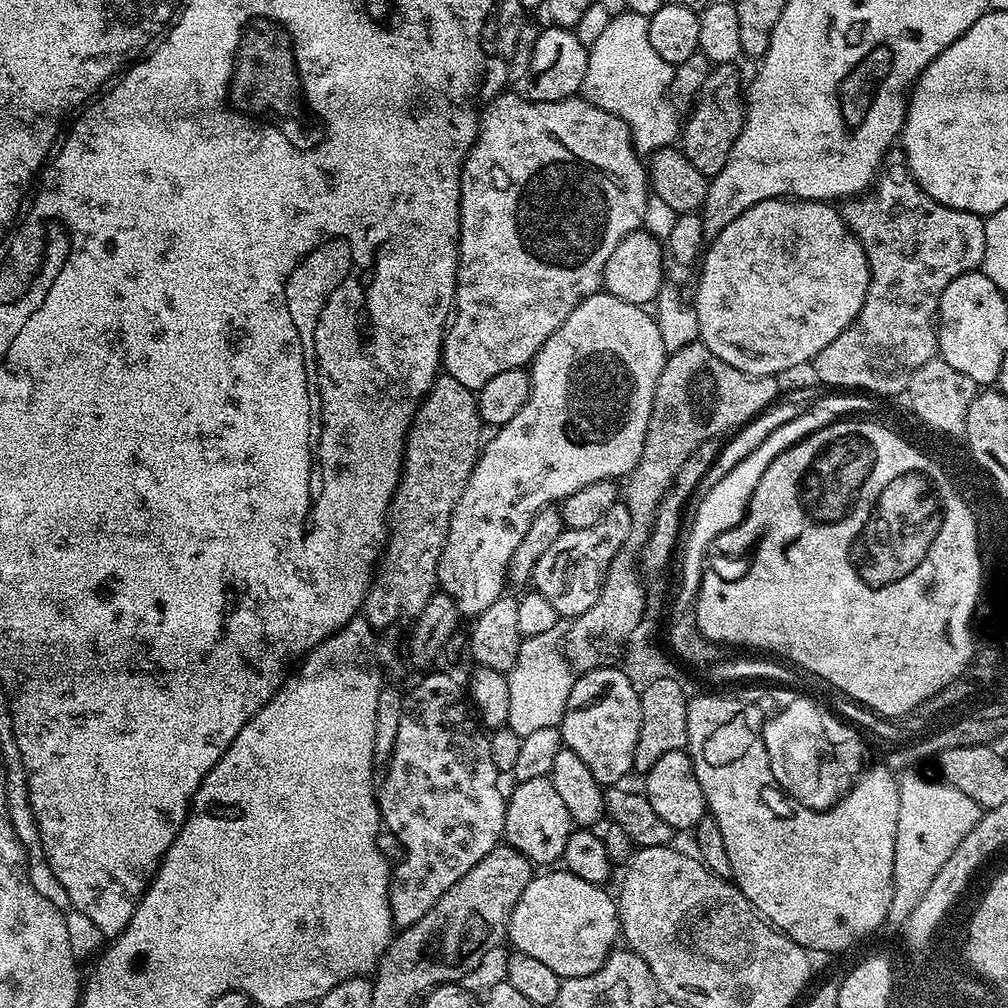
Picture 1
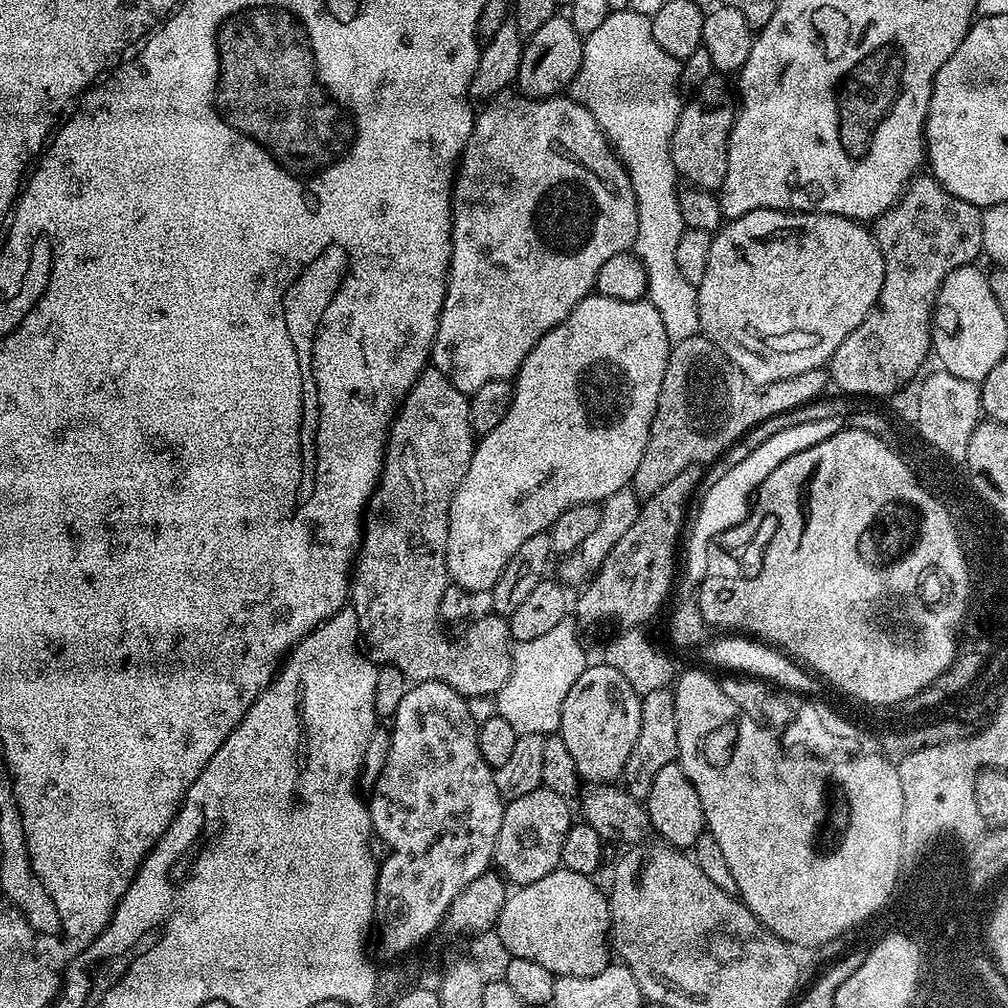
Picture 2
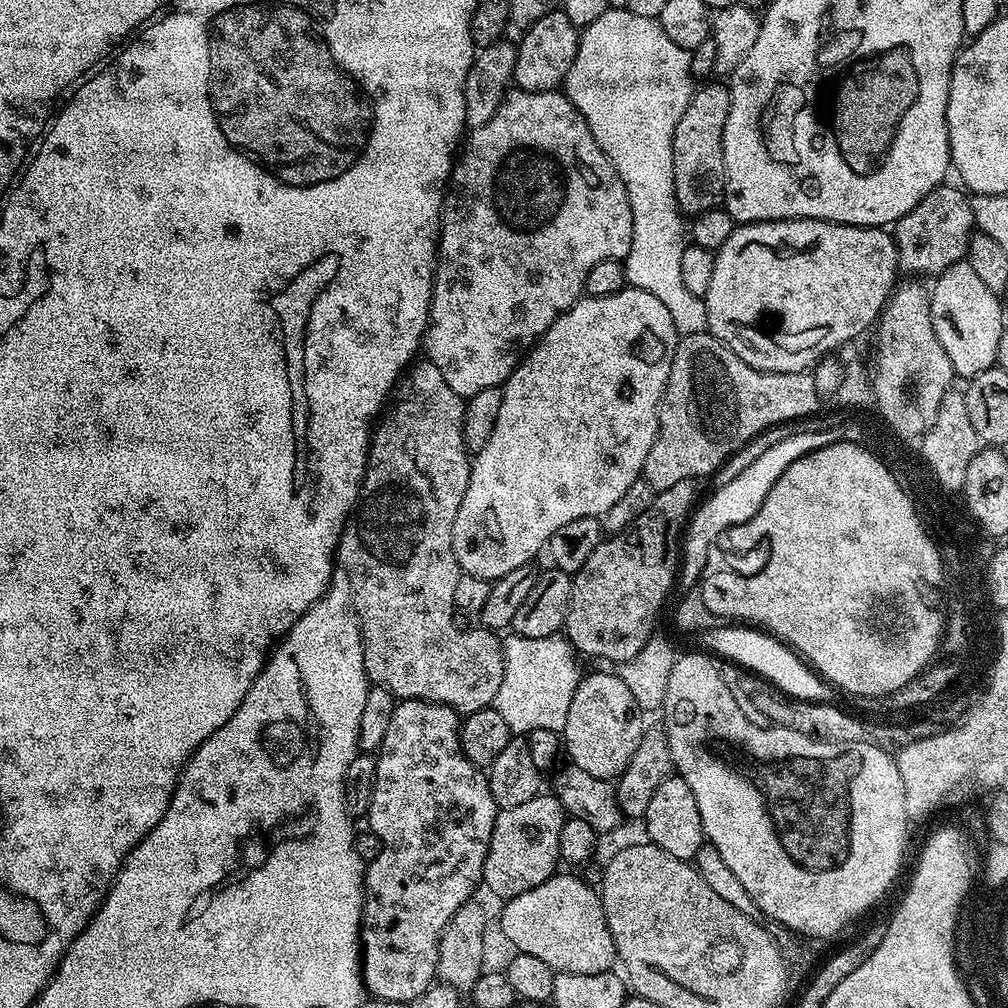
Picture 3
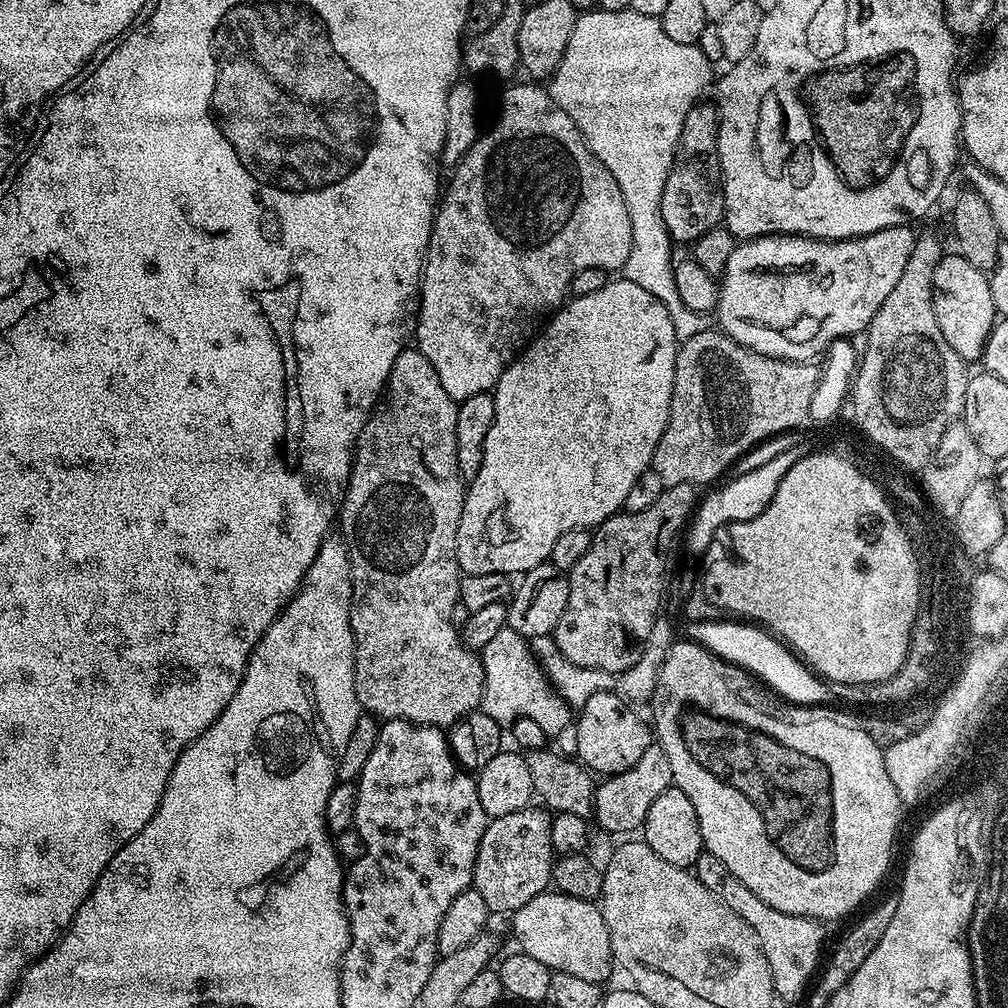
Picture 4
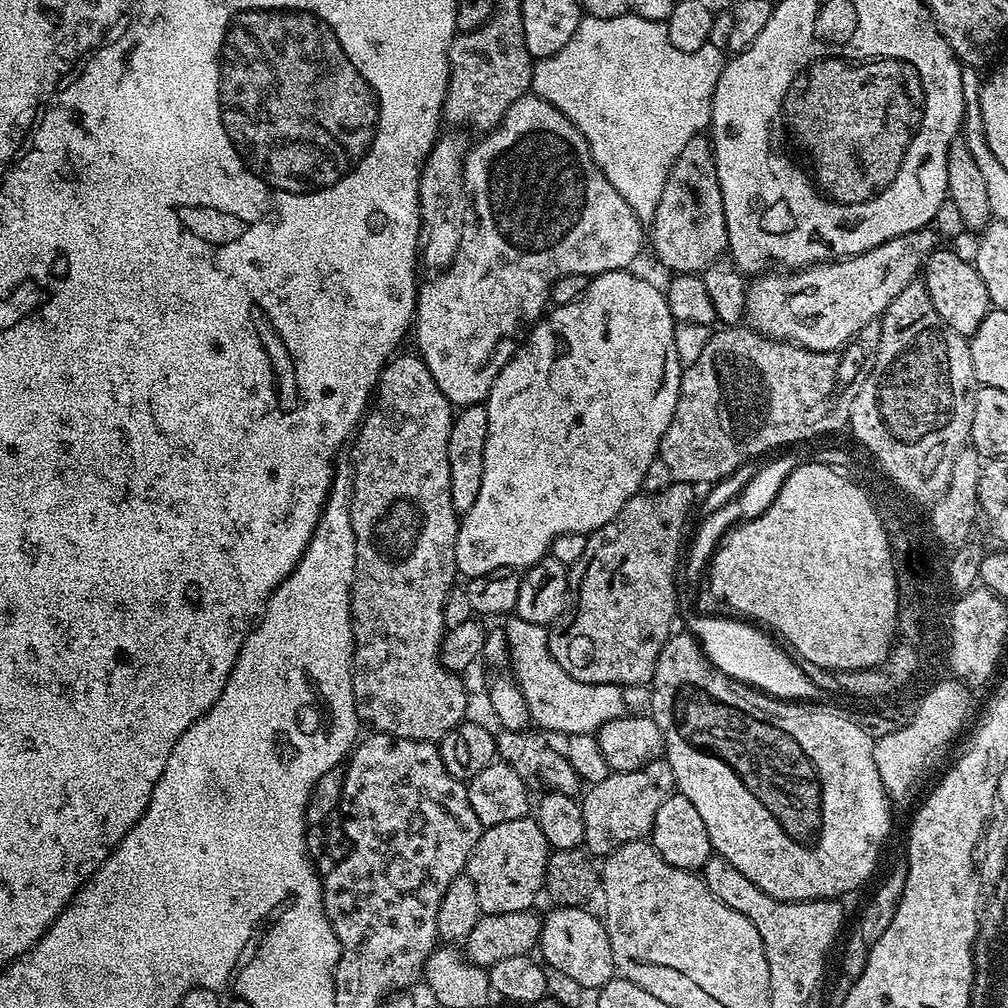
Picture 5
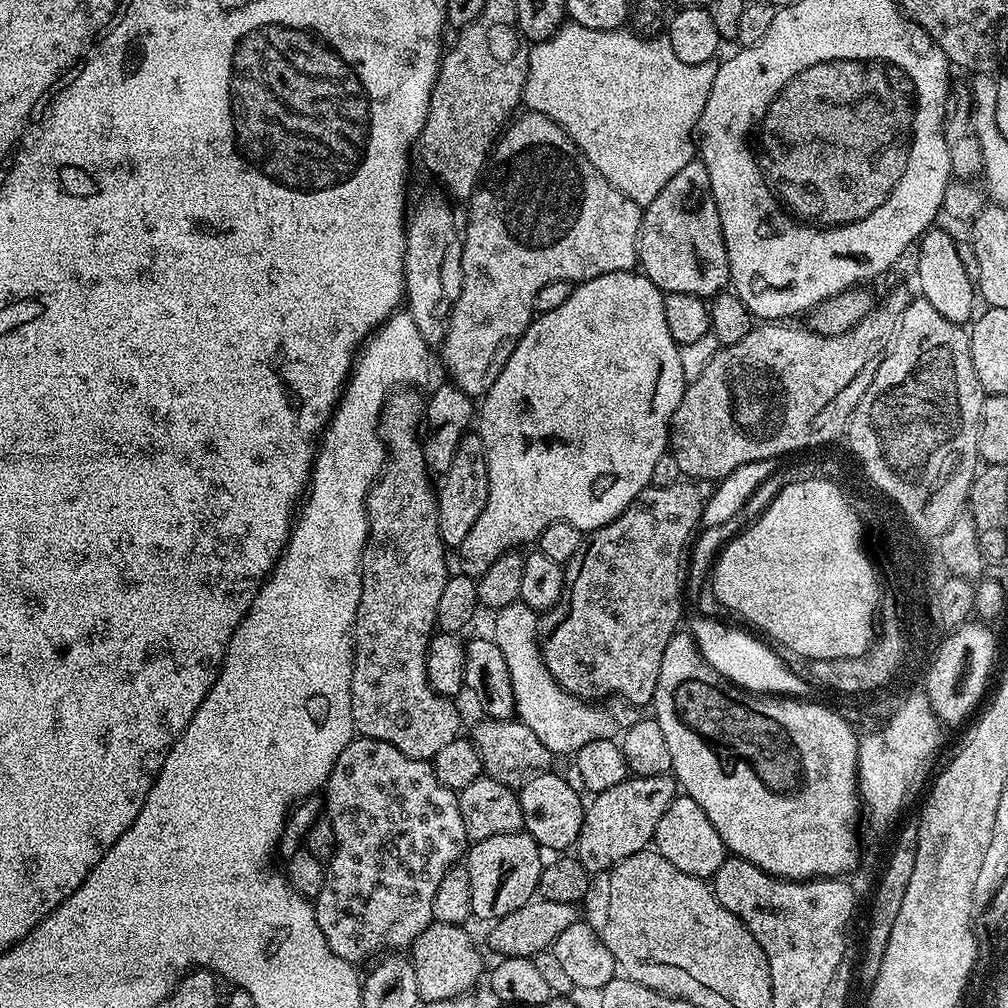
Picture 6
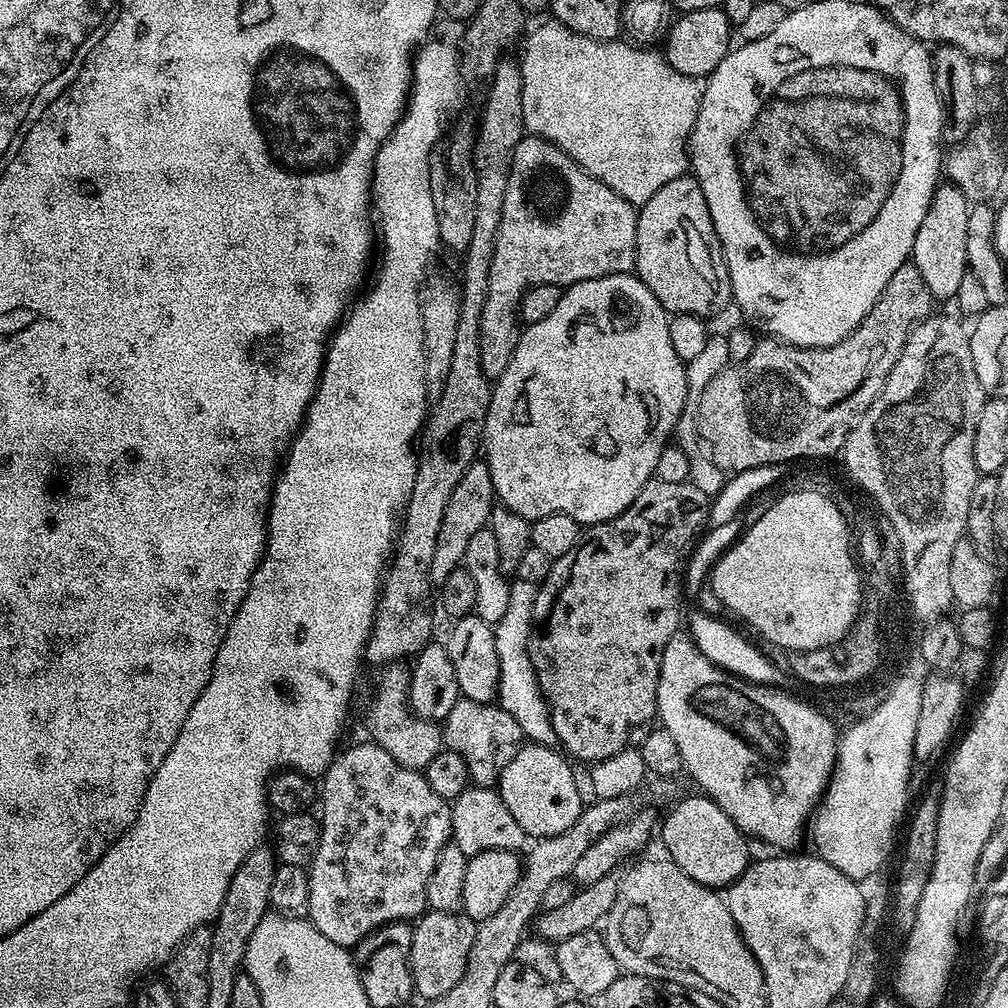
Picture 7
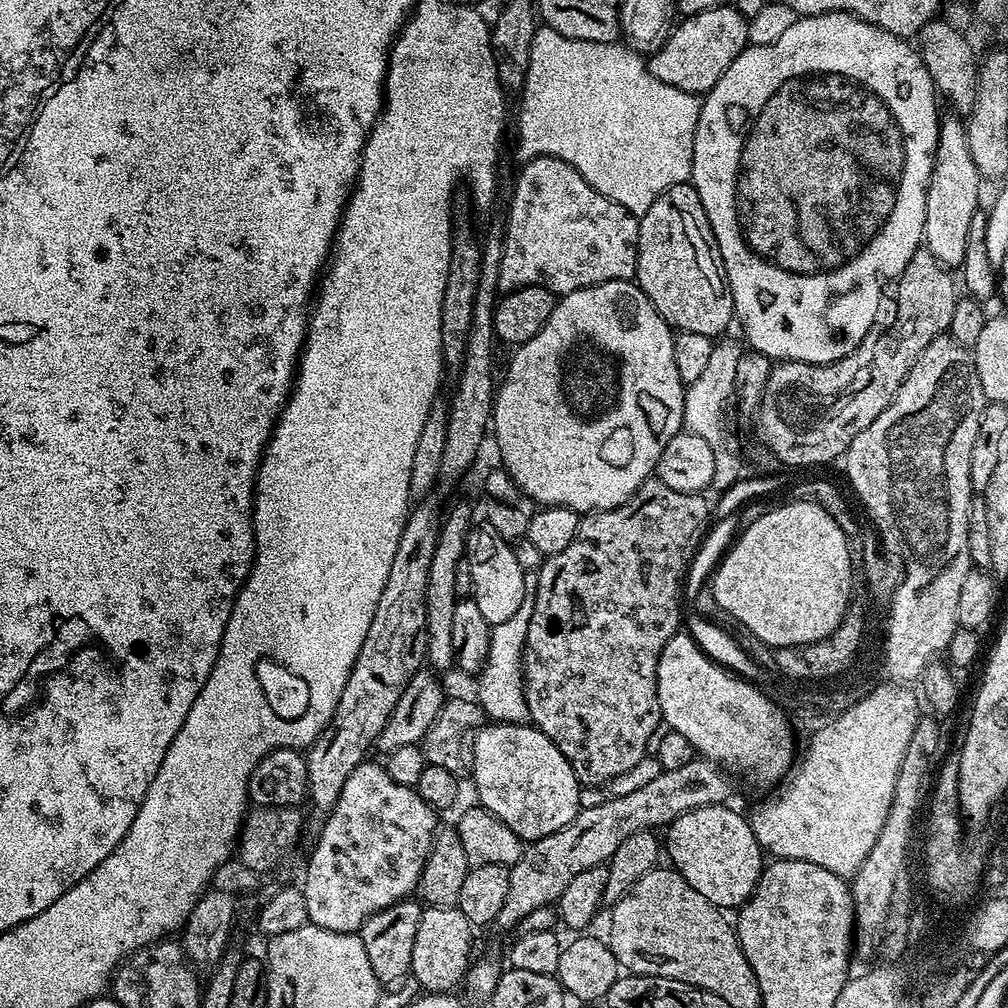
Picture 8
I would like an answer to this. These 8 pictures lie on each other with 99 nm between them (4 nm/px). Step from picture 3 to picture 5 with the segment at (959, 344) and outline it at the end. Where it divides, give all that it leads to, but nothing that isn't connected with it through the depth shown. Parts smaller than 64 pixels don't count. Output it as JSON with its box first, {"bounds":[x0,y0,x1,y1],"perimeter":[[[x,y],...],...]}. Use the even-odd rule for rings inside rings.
{"bounds":[922,247,990,338],"perimeter":[[[941,247],[928,256],[922,268],[922,279],[942,322],[946,322],[946,326],[959,336],[971,338],[990,311],[986,282],[982,282],[975,263],[968,261],[967,264],[958,253]]]}

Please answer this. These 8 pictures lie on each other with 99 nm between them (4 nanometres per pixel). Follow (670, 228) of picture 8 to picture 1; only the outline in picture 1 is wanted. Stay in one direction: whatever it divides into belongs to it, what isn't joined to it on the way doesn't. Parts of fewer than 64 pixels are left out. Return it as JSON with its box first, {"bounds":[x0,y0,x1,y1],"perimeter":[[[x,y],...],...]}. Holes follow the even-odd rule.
{"bounds":[678,62,746,178],"perimeter":[[[721,62],[709,71],[700,95],[696,97],[688,121],[682,124],[678,137],[679,147],[690,158],[690,163],[709,178],[717,176],[730,158],[730,150],[740,136],[746,115],[746,92],[740,88],[740,76],[736,73],[737,65],[732,62]]]}

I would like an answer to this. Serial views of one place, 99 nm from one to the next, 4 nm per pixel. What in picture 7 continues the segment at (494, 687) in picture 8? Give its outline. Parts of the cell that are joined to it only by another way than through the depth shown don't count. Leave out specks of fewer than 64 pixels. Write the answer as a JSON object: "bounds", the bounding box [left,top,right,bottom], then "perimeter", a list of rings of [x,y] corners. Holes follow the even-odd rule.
{"bounds":[495,579,557,746],"perimeter":[[[515,579],[509,585],[507,608],[499,615],[495,623],[495,646],[499,662],[499,690],[497,705],[506,710],[518,722],[525,739],[531,743],[552,746],[557,743],[550,710],[538,686],[537,675],[534,674],[533,663],[529,656],[529,634],[532,633],[534,602],[537,585],[525,580]]]}

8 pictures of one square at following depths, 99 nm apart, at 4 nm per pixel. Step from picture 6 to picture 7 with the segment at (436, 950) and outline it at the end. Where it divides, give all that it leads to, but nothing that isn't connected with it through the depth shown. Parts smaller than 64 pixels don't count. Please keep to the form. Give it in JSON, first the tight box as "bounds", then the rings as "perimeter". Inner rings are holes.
{"bounds":[410,911,477,1002],"perimeter":[[[425,911],[424,915],[415,921],[410,942],[410,966],[412,967],[412,986],[417,997],[421,996],[424,1002],[434,998],[442,998],[442,994],[454,990],[462,974],[466,974],[466,962],[470,958],[470,946],[474,946],[474,934],[477,921],[458,912]]]}

